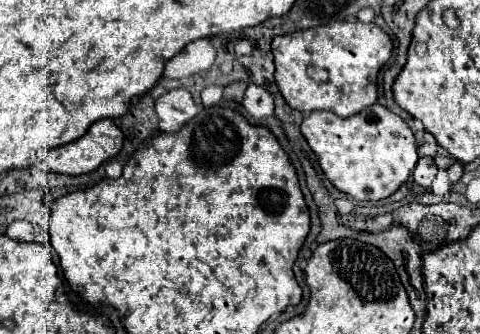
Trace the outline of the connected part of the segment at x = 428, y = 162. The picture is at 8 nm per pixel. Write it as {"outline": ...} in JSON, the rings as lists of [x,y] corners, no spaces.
{"outline":[[[421,157],[421,159],[417,161],[415,171],[413,171],[415,183],[419,183],[419,185],[423,185],[423,187],[431,187],[435,175],[437,175],[437,165],[435,165],[433,157]]]}

